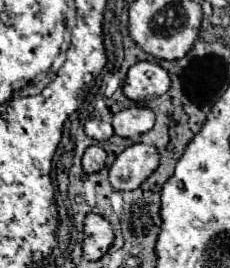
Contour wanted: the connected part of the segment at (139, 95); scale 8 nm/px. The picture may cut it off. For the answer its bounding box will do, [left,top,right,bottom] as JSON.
[124,60,170,102]

